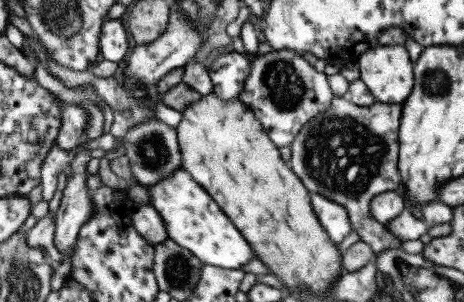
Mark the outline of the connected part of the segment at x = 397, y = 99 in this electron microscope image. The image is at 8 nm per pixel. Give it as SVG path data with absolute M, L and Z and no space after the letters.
M404 45L372 47L360 55L357 61L360 65L359 79L364 81L378 102L401 105L410 96L414 86L414 63Z

